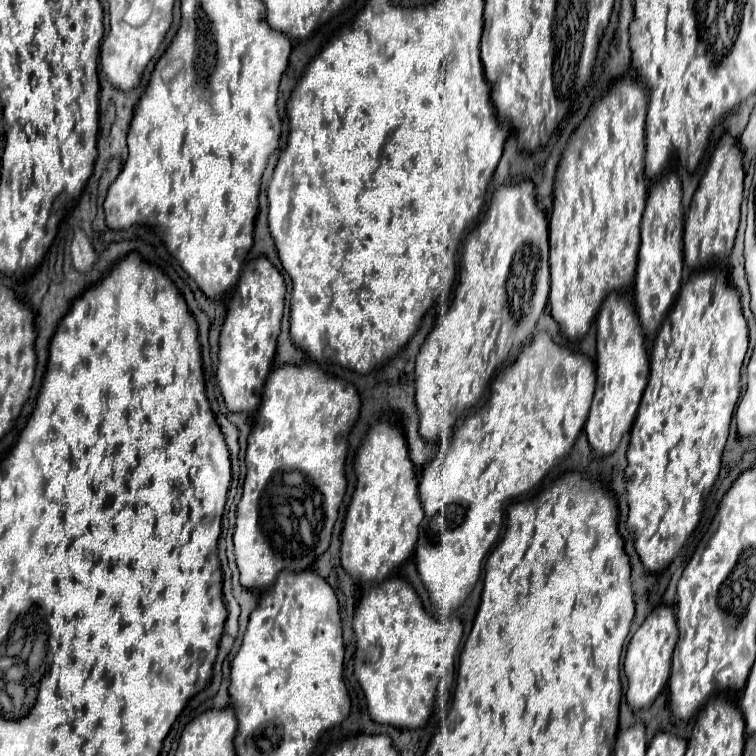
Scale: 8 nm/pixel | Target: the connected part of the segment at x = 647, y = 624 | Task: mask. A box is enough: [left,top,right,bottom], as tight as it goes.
[624,606,678,710]

